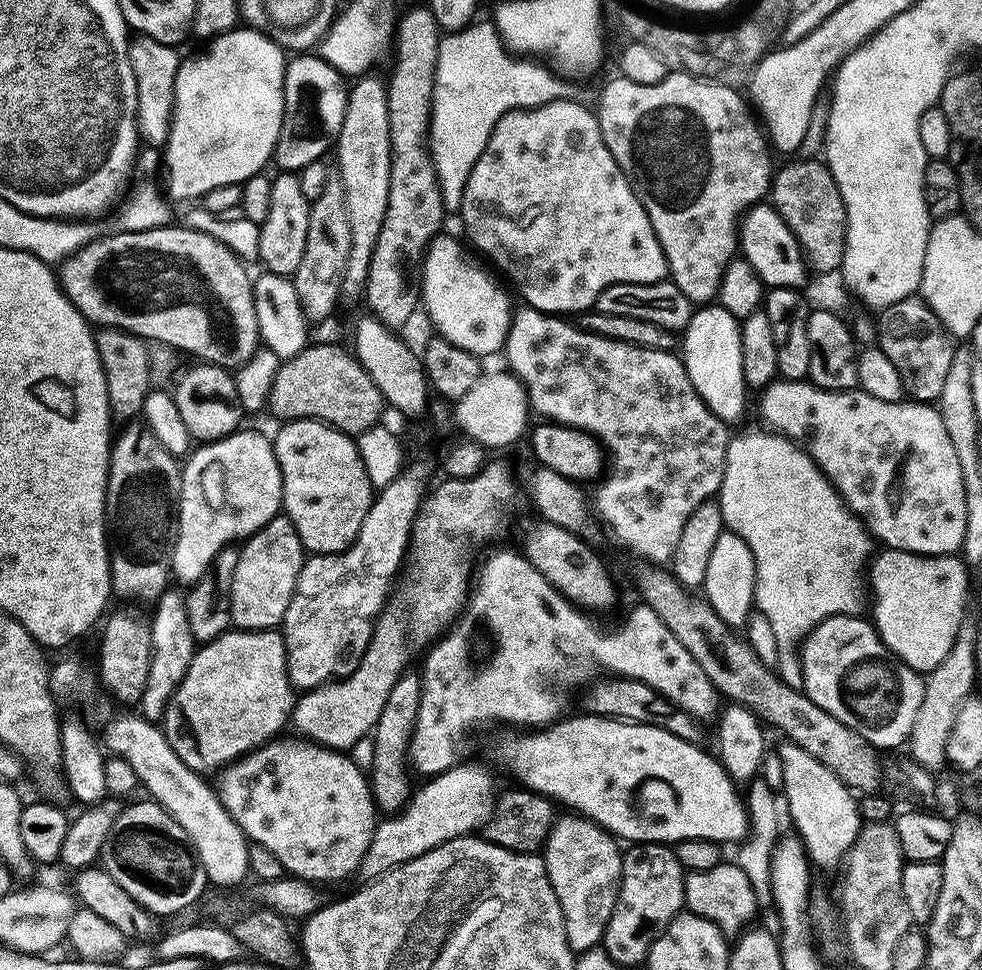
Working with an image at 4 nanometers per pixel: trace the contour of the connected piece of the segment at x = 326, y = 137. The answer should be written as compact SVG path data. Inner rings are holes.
M300 54L288 60L284 83L284 129L274 157L275 167L280 167L281 173L300 174L333 151L334 141L346 122L349 91L345 77L319 55Z

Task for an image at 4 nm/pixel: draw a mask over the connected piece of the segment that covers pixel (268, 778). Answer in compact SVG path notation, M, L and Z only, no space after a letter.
M277 738L271 740L264 747L251 752L249 756L244 756L234 764L228 765L219 773L220 786L218 785L218 795L225 810L232 815L234 822L242 826L242 830L248 836L252 844L261 844L278 862L282 862L285 873L289 877L297 880L309 880L311 884L325 886L324 884L336 884L339 880L348 880L359 873L362 862L366 858L366 850L370 850L370 842L376 833L378 823L378 809L376 801L373 799L372 786L366 772L359 768L351 759L351 755L342 752L331 752L329 748L321 748L319 744L313 744L303 738L291 738L284 740Z

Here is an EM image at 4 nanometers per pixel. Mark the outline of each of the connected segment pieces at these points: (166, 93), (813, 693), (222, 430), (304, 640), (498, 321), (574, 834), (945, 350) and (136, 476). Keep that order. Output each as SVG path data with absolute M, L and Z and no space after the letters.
M137 35L131 41L130 62L134 66L134 78L138 78L138 114L140 138L145 145L153 144L156 150L168 143L172 129L172 111L176 105L176 79L180 73L182 56L170 45L162 45L150 37Z
M835 616L822 622L808 635L799 653L804 671L803 691L819 708L826 710L826 714L838 718L838 722L866 738L873 748L904 748L922 709L926 680L886 647L871 619L864 619L860 616Z
M203 362L195 366L197 368L190 369L174 390L175 402L191 439L201 445L212 444L241 431L243 424L240 423L246 416L236 399L236 377L229 369Z
M313 555L305 561L294 598L286 612L282 635L287 648L287 668L292 685L302 692L321 688L334 679L349 675L369 646L375 623L384 609L384 585L374 575L356 574L344 558L325 558Z
M448 235L438 236L425 253L420 272L423 309L438 328L439 337L480 360L486 360L496 354L498 356L508 343L509 331L514 319L514 307L512 308L505 290L498 286L476 263L472 262L464 254L461 244Z
M579 814L564 815L552 827L542 855L554 894L558 894L558 902L562 906L570 950L583 954L597 951L603 945L610 918L614 918L614 906L618 906L625 853L622 848L620 852L617 837L593 820Z
M919 295L883 309L880 316L879 348L894 362L902 376L904 391L915 403L935 405L946 387L958 344L944 324Z
M132 422L123 429L124 432L115 437L114 445L112 447L112 465L108 471L108 514L106 523L108 525L108 539L110 541L110 555L112 558L112 591L115 599L133 600L136 604L155 605L163 598L164 593L169 591L170 577L172 576L172 548L176 544L176 525L178 523L178 509L180 507L180 491L182 490L182 482L184 481L184 474L182 471L182 464L177 457L172 456L158 438L151 432L144 422Z

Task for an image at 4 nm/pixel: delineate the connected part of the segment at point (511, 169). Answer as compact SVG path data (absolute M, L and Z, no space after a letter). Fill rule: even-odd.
M572 98L555 100L553 104L547 104L541 108L522 108L518 112L506 114L502 122L494 130L482 158L474 166L470 174L470 182L466 182L466 194L458 213L459 219L464 219L464 232L472 239L472 244L484 256L489 256L506 275L512 279L514 287L520 291L523 303L529 308L537 308L539 312L549 314L568 314L564 312L592 312L595 309L598 298L610 286L615 284L662 284L669 279L668 259L654 234L654 226L626 174L618 166L614 154L606 146L600 129L600 117L595 111L583 108L575 104Z

